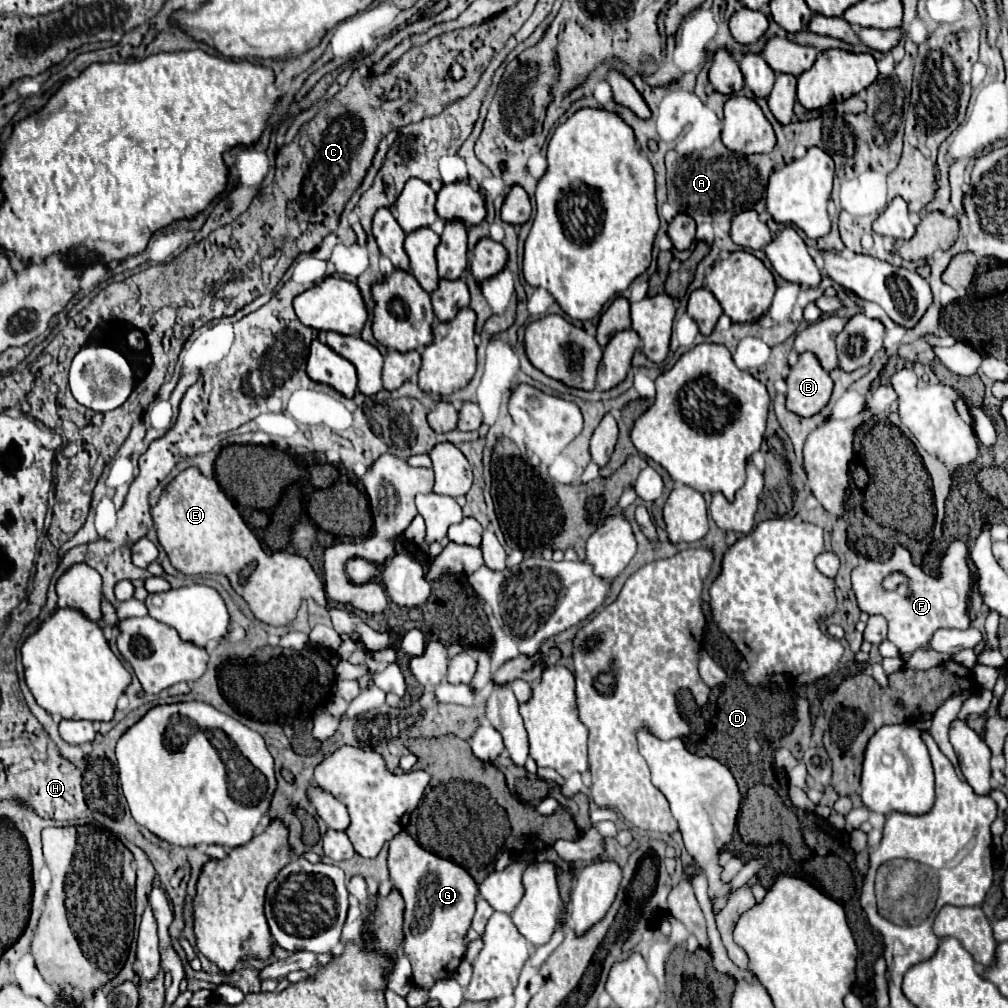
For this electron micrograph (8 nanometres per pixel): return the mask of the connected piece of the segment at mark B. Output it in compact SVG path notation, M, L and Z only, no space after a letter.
M802 352L798 362L790 366L786 378L786 408L798 416L814 416L820 412L832 394L832 378L812 352Z

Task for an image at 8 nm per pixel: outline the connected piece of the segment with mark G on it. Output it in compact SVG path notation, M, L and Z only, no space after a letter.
M406 830L390 840L388 868L392 884L402 892L406 902L402 950L412 962L414 984L428 990L436 980L452 978L464 958L468 948L466 932L476 910L478 884L466 868L424 850Z

